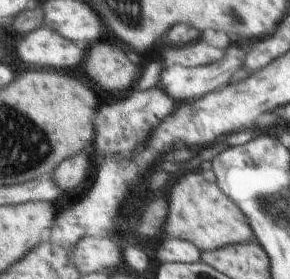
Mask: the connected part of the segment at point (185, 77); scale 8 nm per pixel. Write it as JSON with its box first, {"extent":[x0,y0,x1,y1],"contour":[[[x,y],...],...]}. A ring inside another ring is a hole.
{"extent":[161,54,245,102],"contour":[[[226,54],[220,61],[198,66],[173,65],[161,72],[163,88],[179,102],[201,98],[213,90],[223,90],[233,76],[243,74],[245,60]]]}

